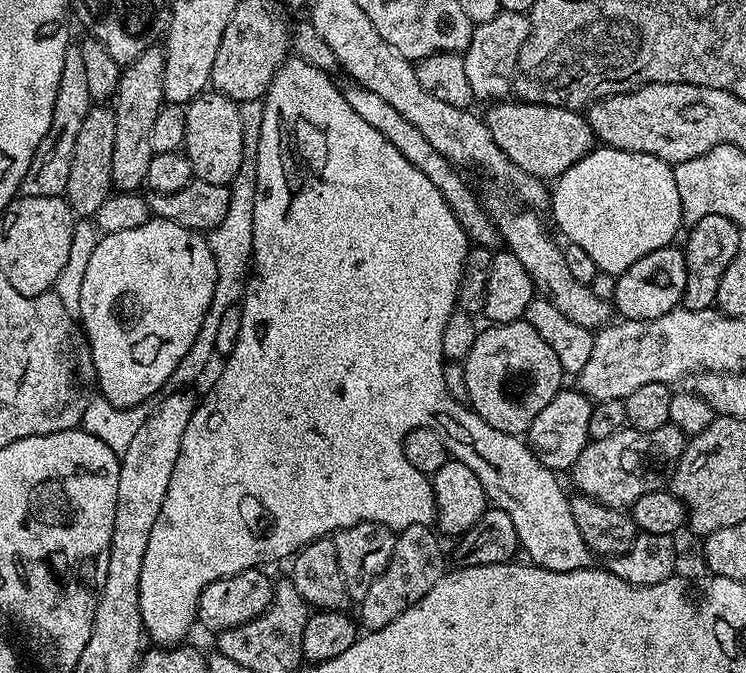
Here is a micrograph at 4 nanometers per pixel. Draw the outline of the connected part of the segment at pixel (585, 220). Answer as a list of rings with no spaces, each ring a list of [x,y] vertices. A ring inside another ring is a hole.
[[[607,146],[593,147],[570,170],[555,181],[550,192],[550,213],[560,227],[559,235],[569,244],[582,246],[590,258],[596,260],[599,271],[615,276],[634,266],[638,258],[650,254],[650,250],[665,248],[673,243],[676,231],[682,228],[678,186],[674,182],[673,165],[657,156],[641,152],[627,152]]]

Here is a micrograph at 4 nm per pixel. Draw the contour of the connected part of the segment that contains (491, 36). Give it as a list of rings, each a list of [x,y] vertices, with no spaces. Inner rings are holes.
[[[501,10],[490,22],[475,25],[470,38],[470,46],[462,53],[466,66],[466,79],[477,101],[500,102],[512,92],[512,79],[516,76],[516,63],[520,57],[520,47],[528,36],[530,20],[523,12]]]

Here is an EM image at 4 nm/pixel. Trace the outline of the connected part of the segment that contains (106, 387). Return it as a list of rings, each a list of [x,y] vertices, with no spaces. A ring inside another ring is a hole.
[[[149,218],[142,226],[134,230],[118,230],[101,235],[94,246],[94,254],[90,254],[90,263],[86,265],[86,274],[82,277],[82,296],[80,298],[80,310],[78,319],[84,330],[84,337],[88,339],[90,354],[96,371],[96,388],[103,399],[109,400],[116,408],[134,408],[147,405],[147,400],[163,386],[167,380],[171,381],[176,374],[176,367],[186,358],[190,346],[198,338],[198,330],[206,318],[206,314],[212,309],[214,298],[214,286],[216,285],[216,267],[214,266],[214,254],[210,254],[210,246],[207,239],[201,233],[186,226],[178,226],[169,220],[157,220]]]

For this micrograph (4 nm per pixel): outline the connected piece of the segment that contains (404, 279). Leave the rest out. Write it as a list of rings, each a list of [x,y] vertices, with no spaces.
[[[289,58],[276,71],[267,92],[262,97],[264,105],[262,122],[260,123],[260,133],[254,142],[255,147],[260,147],[260,149],[256,152],[256,169],[254,169],[256,193],[254,194],[254,222],[252,223],[252,263],[250,265],[250,275],[244,286],[244,295],[238,305],[242,314],[242,330],[238,330],[238,342],[234,342],[234,350],[223,361],[224,369],[221,370],[220,377],[213,382],[212,389],[205,396],[202,396],[202,399],[197,403],[194,414],[186,426],[186,434],[182,434],[182,450],[178,450],[178,462],[174,462],[174,474],[170,474],[170,486],[166,490],[166,502],[162,502],[162,510],[158,513],[158,522],[154,522],[154,530],[150,530],[150,543],[146,546],[146,558],[142,558],[142,578],[138,582],[138,590],[140,591],[138,606],[140,607],[147,639],[149,641],[152,639],[151,643],[156,646],[179,645],[183,641],[180,639],[191,630],[192,624],[194,628],[197,623],[196,607],[200,601],[200,595],[202,590],[206,590],[206,586],[210,586],[210,582],[233,576],[242,570],[268,566],[264,564],[272,564],[275,560],[285,559],[284,561],[287,561],[310,542],[331,537],[339,532],[341,528],[349,528],[362,523],[364,520],[381,524],[390,529],[402,529],[410,526],[422,526],[423,524],[431,525],[436,518],[436,503],[434,502],[432,481],[425,473],[414,470],[414,466],[410,466],[410,462],[406,462],[404,439],[406,434],[410,434],[412,428],[423,428],[429,422],[432,422],[436,412],[443,410],[444,404],[448,408],[457,405],[456,399],[448,395],[446,382],[442,379],[446,363],[444,351],[442,350],[442,330],[446,330],[446,322],[450,322],[453,312],[457,311],[458,308],[456,299],[460,289],[462,270],[468,257],[470,241],[466,230],[462,230],[454,210],[450,210],[450,206],[446,204],[446,198],[442,198],[438,186],[434,186],[434,182],[430,182],[430,178],[426,178],[426,174],[422,174],[422,170],[418,170],[418,166],[410,166],[410,162],[406,162],[406,158],[402,158],[400,151],[394,146],[390,146],[390,142],[386,142],[386,138],[382,138],[382,134],[378,134],[378,130],[374,130],[374,126],[370,126],[359,114],[354,114],[354,110],[350,110],[350,102],[346,102],[343,91],[336,90],[336,92],[332,92],[332,80],[328,76],[331,75],[325,69],[316,68],[313,64],[307,64],[302,58]]]

